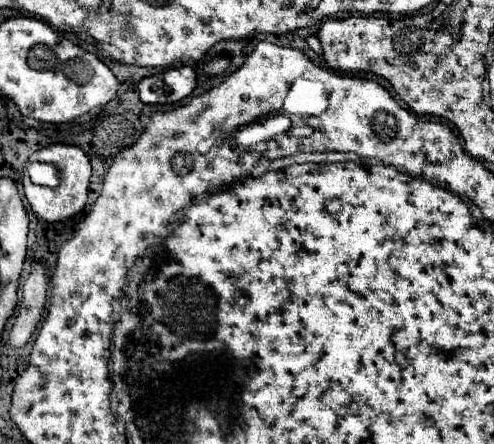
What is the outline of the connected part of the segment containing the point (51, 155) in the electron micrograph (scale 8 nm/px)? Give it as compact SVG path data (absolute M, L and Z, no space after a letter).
M62 143L48 145L48 147L42 147L36 153L32 153L30 161L50 161L62 173L60 187L56 187L56 189L42 187L42 193L26 197L28 203L30 203L30 207L32 207L32 211L40 219L44 219L48 223L64 221L64 219L74 217L76 213L80 213L84 209L84 205L86 205L86 193L88 193L88 179L90 179L90 171L92 169L90 169L90 159L88 159L88 155L84 153L82 147L78 147L78 145L62 145Z

